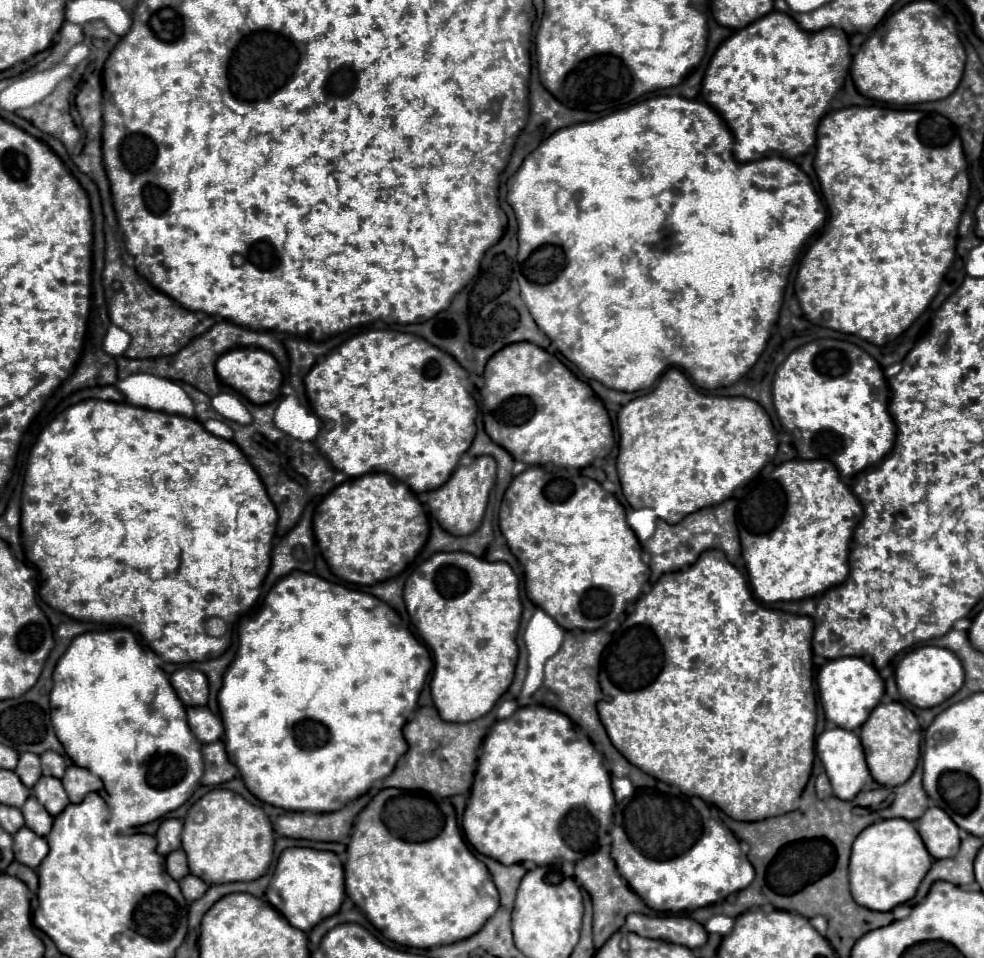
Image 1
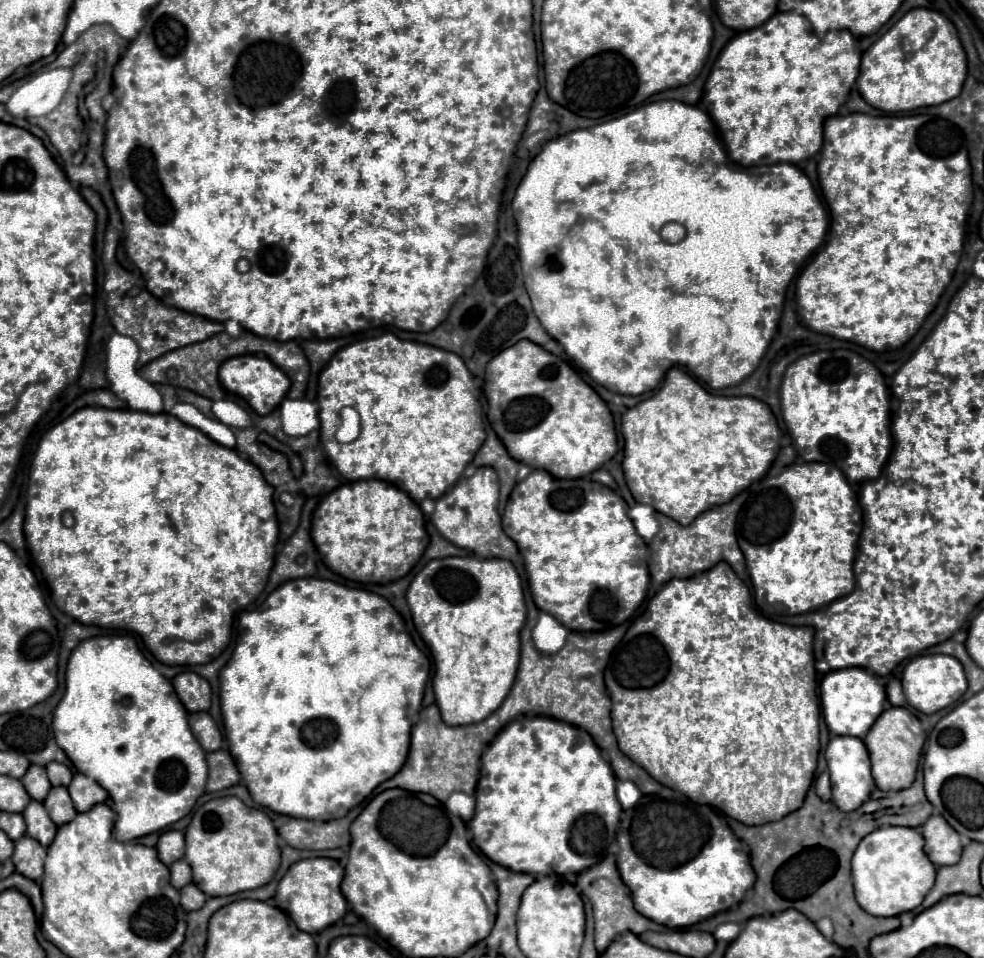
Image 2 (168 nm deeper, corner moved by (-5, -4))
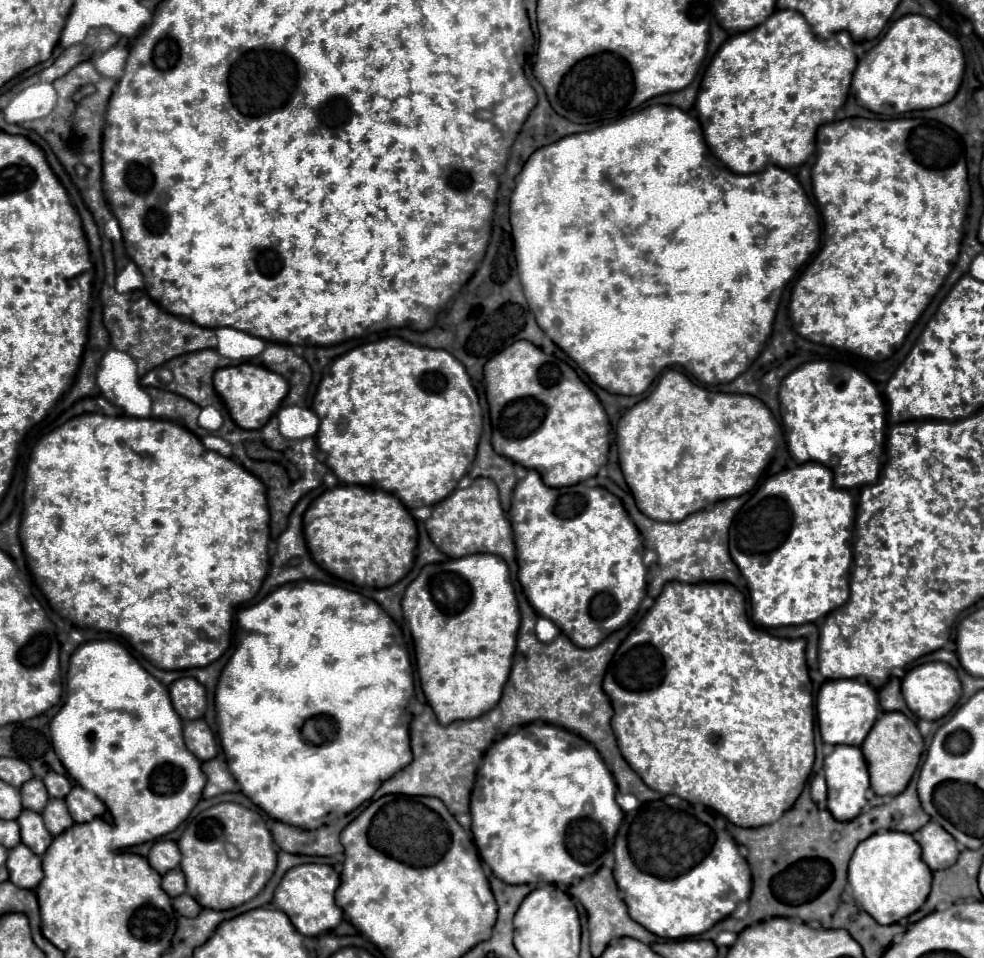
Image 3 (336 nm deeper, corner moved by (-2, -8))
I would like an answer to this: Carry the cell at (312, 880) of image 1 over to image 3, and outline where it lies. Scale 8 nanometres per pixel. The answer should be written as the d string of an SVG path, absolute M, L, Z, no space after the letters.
M298 865L292 867L280 881L278 889L274 891L274 907L286 913L292 925L308 937L316 937L324 931L332 931L342 921L342 909L334 901L334 893L340 885L338 873L330 865Z

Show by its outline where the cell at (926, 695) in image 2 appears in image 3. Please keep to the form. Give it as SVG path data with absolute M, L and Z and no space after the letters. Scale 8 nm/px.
M932 661L932 663L922 663L906 671L906 677L902 679L902 695L906 699L908 709L926 721L934 721L944 717L948 711L954 709L962 695L962 685L956 675L956 669L952 665L942 663L942 661Z

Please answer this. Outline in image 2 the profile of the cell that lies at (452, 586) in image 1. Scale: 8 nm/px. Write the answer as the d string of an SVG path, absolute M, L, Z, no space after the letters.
M497 557L433 559L411 581L407 603L435 663L433 691L443 721L469 725L487 719L507 697L519 665L519 633L527 609L513 563Z

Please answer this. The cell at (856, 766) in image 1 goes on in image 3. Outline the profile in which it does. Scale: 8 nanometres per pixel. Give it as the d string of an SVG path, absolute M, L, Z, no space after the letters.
M836 745L834 751L824 759L824 775L826 779L828 798L827 809L838 821L850 821L862 813L866 807L867 796L870 792L868 769L860 747L852 745Z

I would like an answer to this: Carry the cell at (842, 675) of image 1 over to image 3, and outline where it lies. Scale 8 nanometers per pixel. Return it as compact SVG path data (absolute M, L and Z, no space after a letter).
M858 679L826 681L816 697L816 717L824 743L862 745L864 737L868 735L878 717L878 693L874 687L860 683Z

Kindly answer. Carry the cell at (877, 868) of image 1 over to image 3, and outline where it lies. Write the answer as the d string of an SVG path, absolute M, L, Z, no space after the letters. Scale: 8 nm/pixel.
M884 831L874 833L856 847L848 865L846 891L851 894L854 903L868 915L872 915L880 925L892 925L898 923L902 917L912 915L924 905L930 893L930 883L932 871L928 869L928 865L924 865L924 861L920 861L920 845L914 841L914 837L910 833Z

